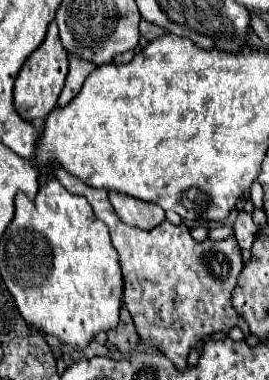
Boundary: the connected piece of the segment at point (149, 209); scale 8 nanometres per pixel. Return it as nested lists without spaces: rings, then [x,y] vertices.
[[[108,191],[110,203],[120,217],[122,223],[138,227],[138,229],[154,229],[164,221],[164,211],[158,205],[142,203],[130,195],[122,195],[118,191]]]

